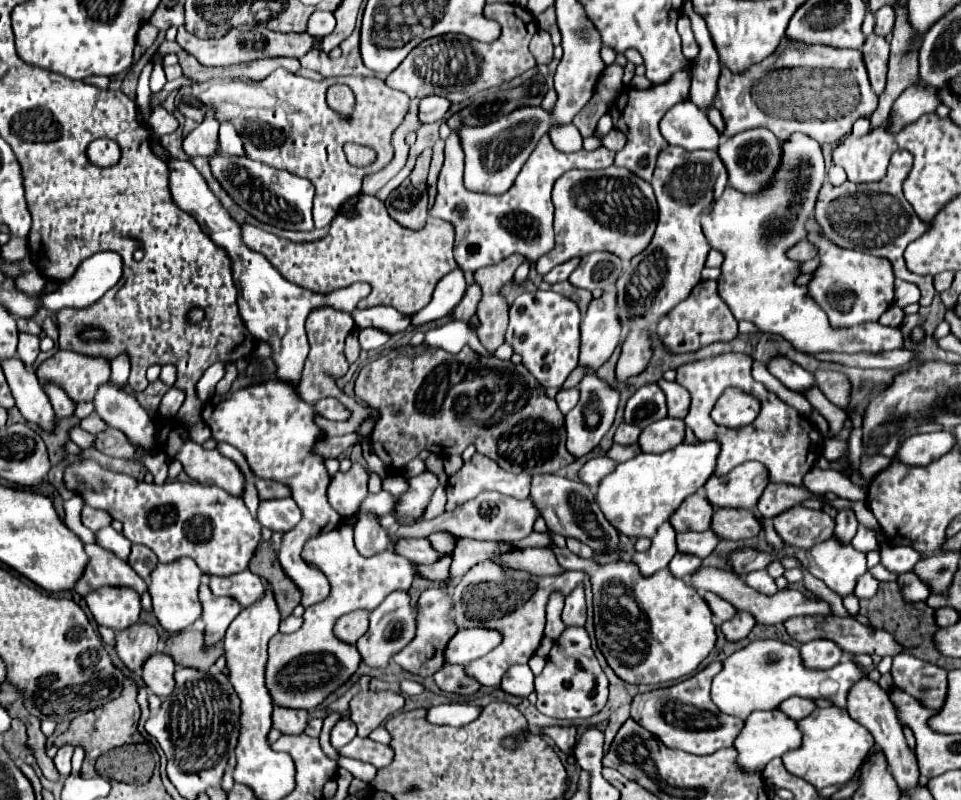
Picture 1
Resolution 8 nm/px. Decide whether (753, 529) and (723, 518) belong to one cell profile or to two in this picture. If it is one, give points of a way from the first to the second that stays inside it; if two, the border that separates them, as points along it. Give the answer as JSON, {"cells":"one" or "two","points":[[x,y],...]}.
{"cells":"one","points":[[754,526]]}

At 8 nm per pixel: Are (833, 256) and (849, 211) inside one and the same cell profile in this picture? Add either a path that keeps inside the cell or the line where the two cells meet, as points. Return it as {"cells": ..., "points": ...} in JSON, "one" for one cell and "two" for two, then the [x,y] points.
{"cells":"two","points":[[814,219],[820,225],[821,232],[837,246],[844,249],[855,249],[862,253],[875,255],[876,257],[885,257],[885,260],[890,261]]}

